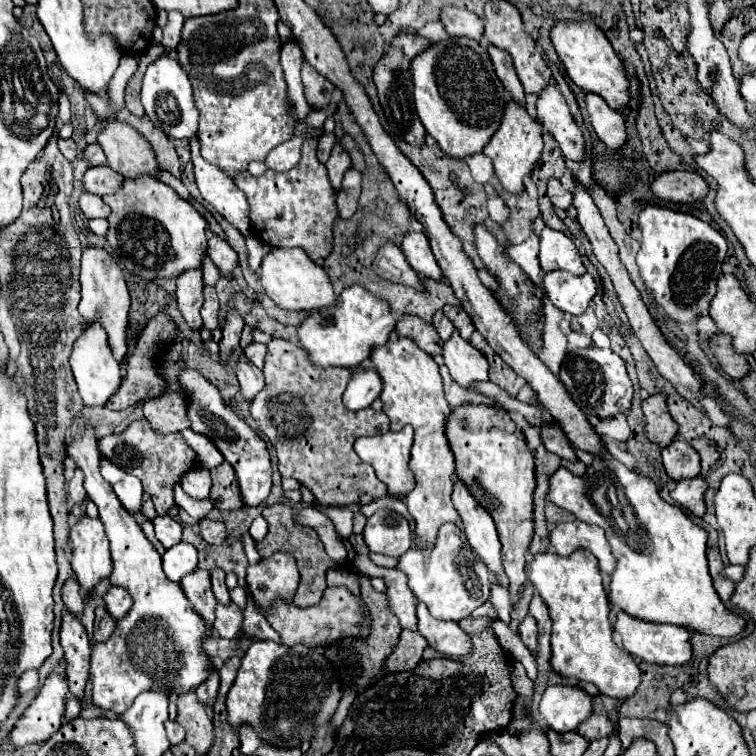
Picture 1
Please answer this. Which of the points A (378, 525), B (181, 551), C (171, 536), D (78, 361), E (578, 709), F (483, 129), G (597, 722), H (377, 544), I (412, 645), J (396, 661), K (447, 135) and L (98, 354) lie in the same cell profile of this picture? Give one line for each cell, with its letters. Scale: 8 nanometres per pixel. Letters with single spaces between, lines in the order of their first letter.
A H
B
C
D L
E
F K
G
I J

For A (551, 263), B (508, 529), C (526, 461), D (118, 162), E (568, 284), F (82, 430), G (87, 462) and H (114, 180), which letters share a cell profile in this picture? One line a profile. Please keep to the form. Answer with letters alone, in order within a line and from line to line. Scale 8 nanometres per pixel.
A
B C
D
E
F G
H

